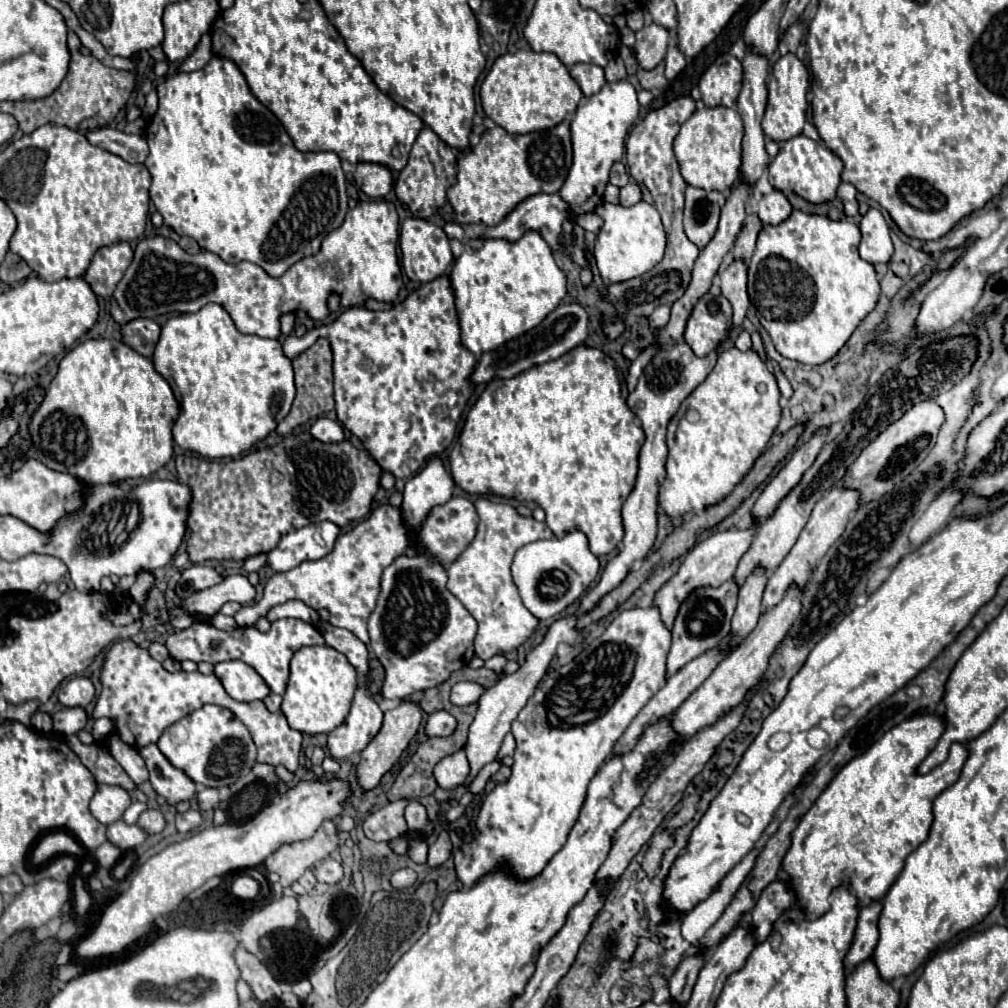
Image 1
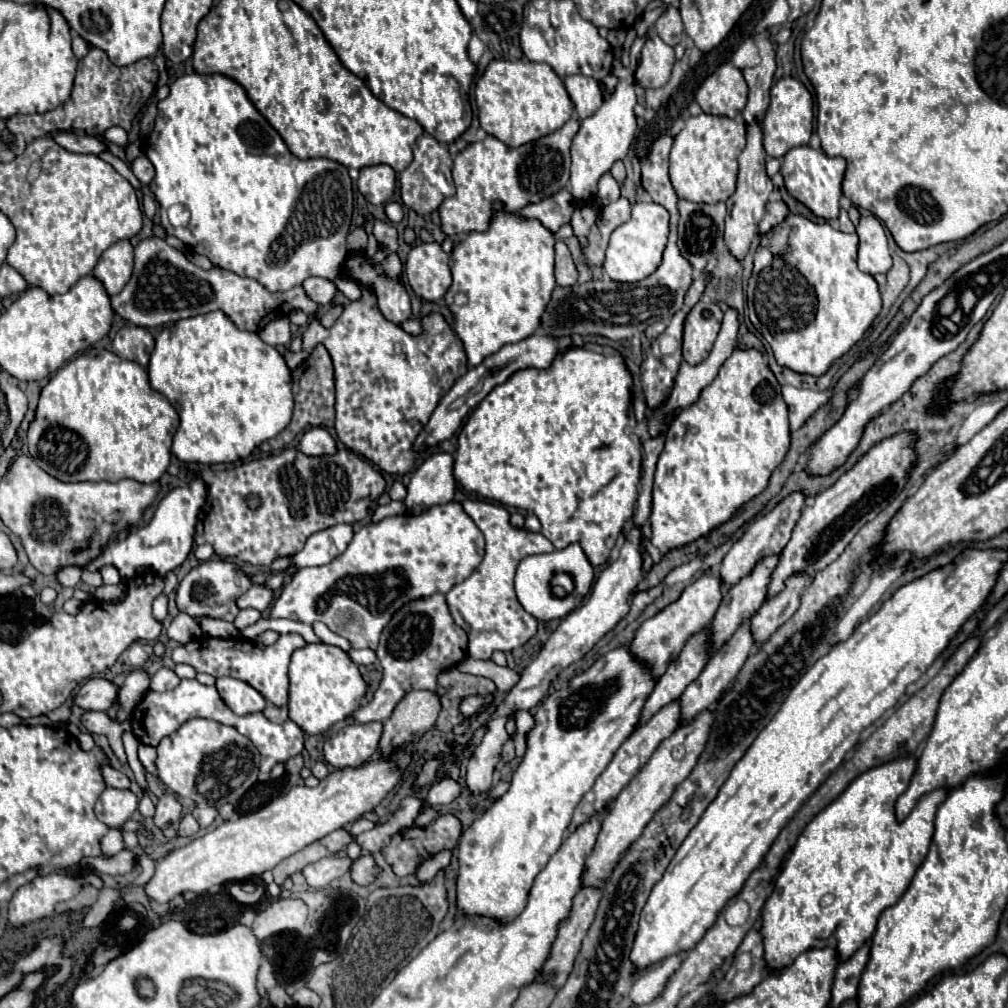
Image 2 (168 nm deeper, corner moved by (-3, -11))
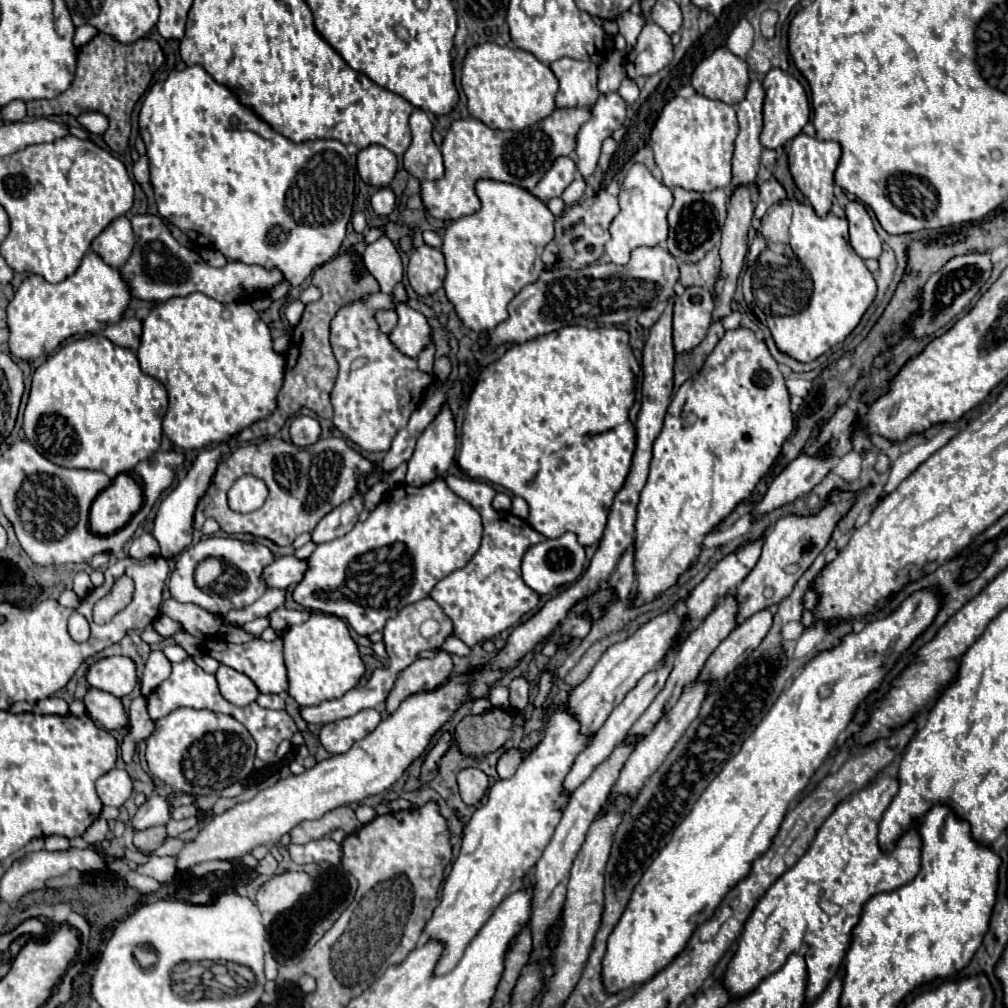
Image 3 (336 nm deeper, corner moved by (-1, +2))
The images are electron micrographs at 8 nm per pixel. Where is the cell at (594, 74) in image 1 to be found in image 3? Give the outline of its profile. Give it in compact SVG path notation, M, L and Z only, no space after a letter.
M559 58L551 64L553 74L559 80L559 94L557 94L557 106L579 106L587 108L591 106L597 96L597 64L593 62L581 62L573 58Z

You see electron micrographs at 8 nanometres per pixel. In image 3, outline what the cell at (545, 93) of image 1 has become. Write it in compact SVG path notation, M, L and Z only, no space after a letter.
M493 42L471 48L463 62L461 86L467 94L469 114L493 130L523 130L547 118L557 108L555 96L559 80L547 64L521 48L499 46Z

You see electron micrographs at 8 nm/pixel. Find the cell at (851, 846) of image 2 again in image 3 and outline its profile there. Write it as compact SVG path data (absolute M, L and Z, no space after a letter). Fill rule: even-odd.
M883 774L839 802L817 828L815 838L797 864L783 872L761 896L745 922L737 942L737 954L727 968L727 986L731 986L737 996L751 992L763 978L777 972L789 954L807 944L807 1002L813 1002L841 968L865 902L879 892L897 890L915 878L921 866L919 822L903 832L893 850L885 852L877 840L879 820L897 790L899 780ZM822 900L832 903L832 913L823 911Z

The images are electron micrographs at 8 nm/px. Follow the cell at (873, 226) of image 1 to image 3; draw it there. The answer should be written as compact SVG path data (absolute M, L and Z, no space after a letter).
M849 202L845 206L849 220L849 244L861 258L879 258L881 256L881 238L875 230L873 218L861 202Z

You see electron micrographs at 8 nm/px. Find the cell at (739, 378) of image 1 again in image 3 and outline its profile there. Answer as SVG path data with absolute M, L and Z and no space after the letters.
M735 328L735 330L727 330L725 336L719 340L719 344L715 346L715 350L707 356L703 368L689 378L673 396L669 408L667 408L667 416L665 416L665 424L661 434L657 436L655 444L653 444L653 460L651 460L651 472L647 478L645 488L641 490L641 502L637 506L637 522L635 522L635 574L637 574L637 594L633 596L633 604L643 604L653 600L655 596L659 596L661 592L665 592L669 586L673 586L679 578L681 572L685 572L693 560L699 556L699 544L703 542L703 538L727 516L731 514L731 510L745 500L753 488L757 486L757 482L769 472L769 468L773 466L775 458L781 452L781 446L785 442L785 438L791 434L793 430L793 414L789 410L789 392L785 388L785 380L783 374L779 372L777 362L773 360L773 356L769 354L767 346L763 340L757 340L755 334L749 328Z

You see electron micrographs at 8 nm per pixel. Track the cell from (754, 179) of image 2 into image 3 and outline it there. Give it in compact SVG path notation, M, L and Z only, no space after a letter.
M739 184L729 192L729 204L727 204L727 220L723 226L723 238L721 238L721 282L717 282L715 292L719 298L719 306L713 310L713 318L723 318L731 314L731 300L735 294L735 284L737 276L743 266L743 258L747 254L747 230L753 220L753 208L757 200L757 184Z

